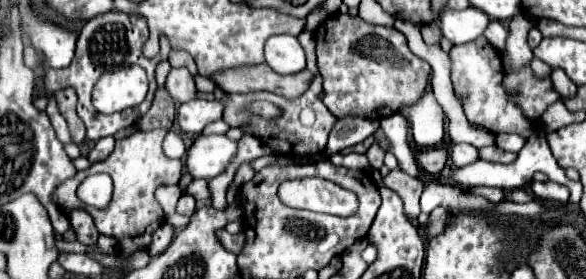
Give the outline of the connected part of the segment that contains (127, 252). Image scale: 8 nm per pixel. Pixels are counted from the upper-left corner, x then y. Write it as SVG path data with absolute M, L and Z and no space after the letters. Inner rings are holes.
M159 127L153 131L137 131L125 139L115 141L115 149L107 159L93 163L85 171L75 173L75 177L61 183L53 195L55 203L63 211L71 211L77 207L85 209L93 217L95 227L99 229L101 235L117 239L117 243L121 247L119 249L121 261L129 261L135 251L149 249L149 245L153 241L153 233L163 225L163 209L155 199L155 191L161 185L177 185L182 177L183 163L181 159L169 159L169 157L165 157L165 153L161 149L165 135L167 135L167 129ZM93 173L109 173L113 179L113 185L115 185L113 199L105 209L97 209L97 207L83 203L75 193L79 183L87 175L93 175Z

